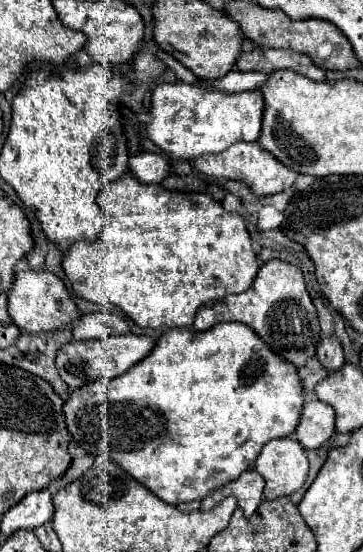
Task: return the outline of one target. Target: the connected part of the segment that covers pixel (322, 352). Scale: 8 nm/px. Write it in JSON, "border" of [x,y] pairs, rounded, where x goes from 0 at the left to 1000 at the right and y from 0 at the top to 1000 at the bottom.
{"border":[[[928,609],[884,612],[884,620],[873,623],[873,649],[906,674],[923,674],[950,659],[945,634],[939,634],[939,623],[934,623]]]}

